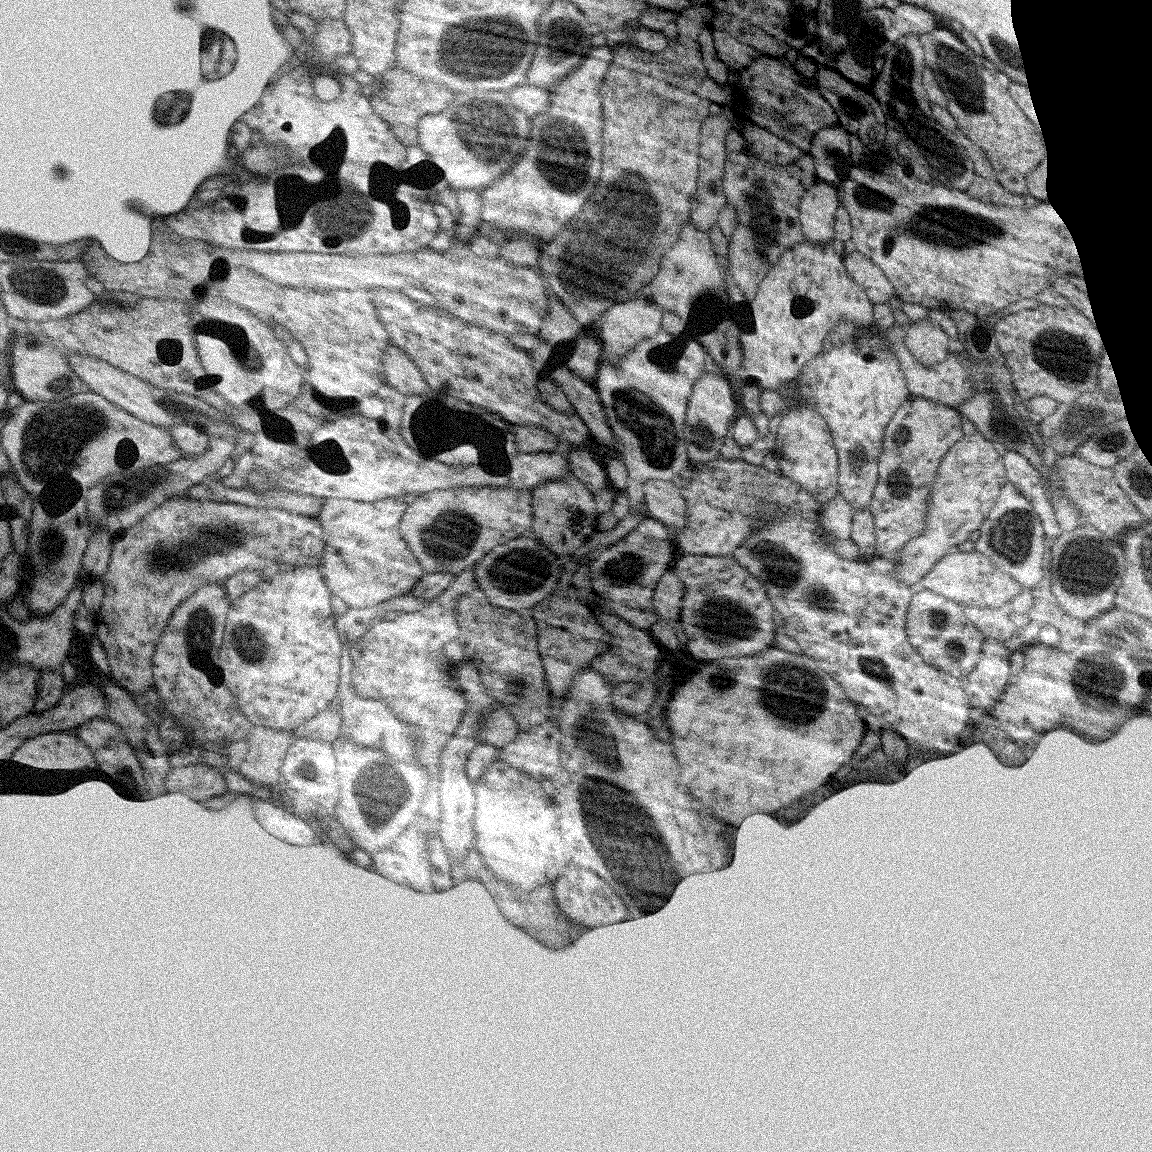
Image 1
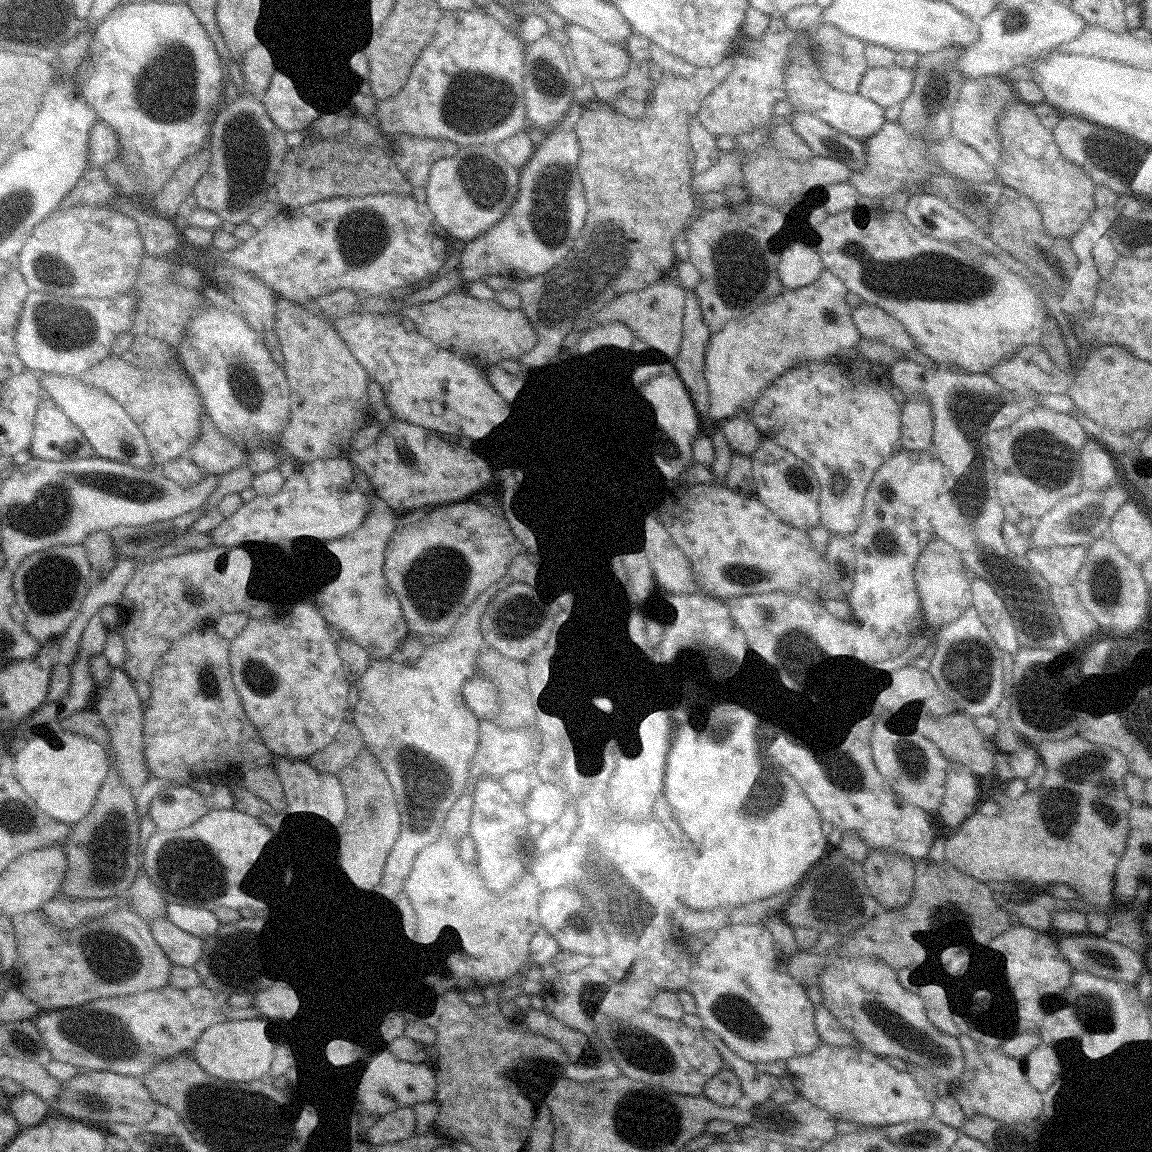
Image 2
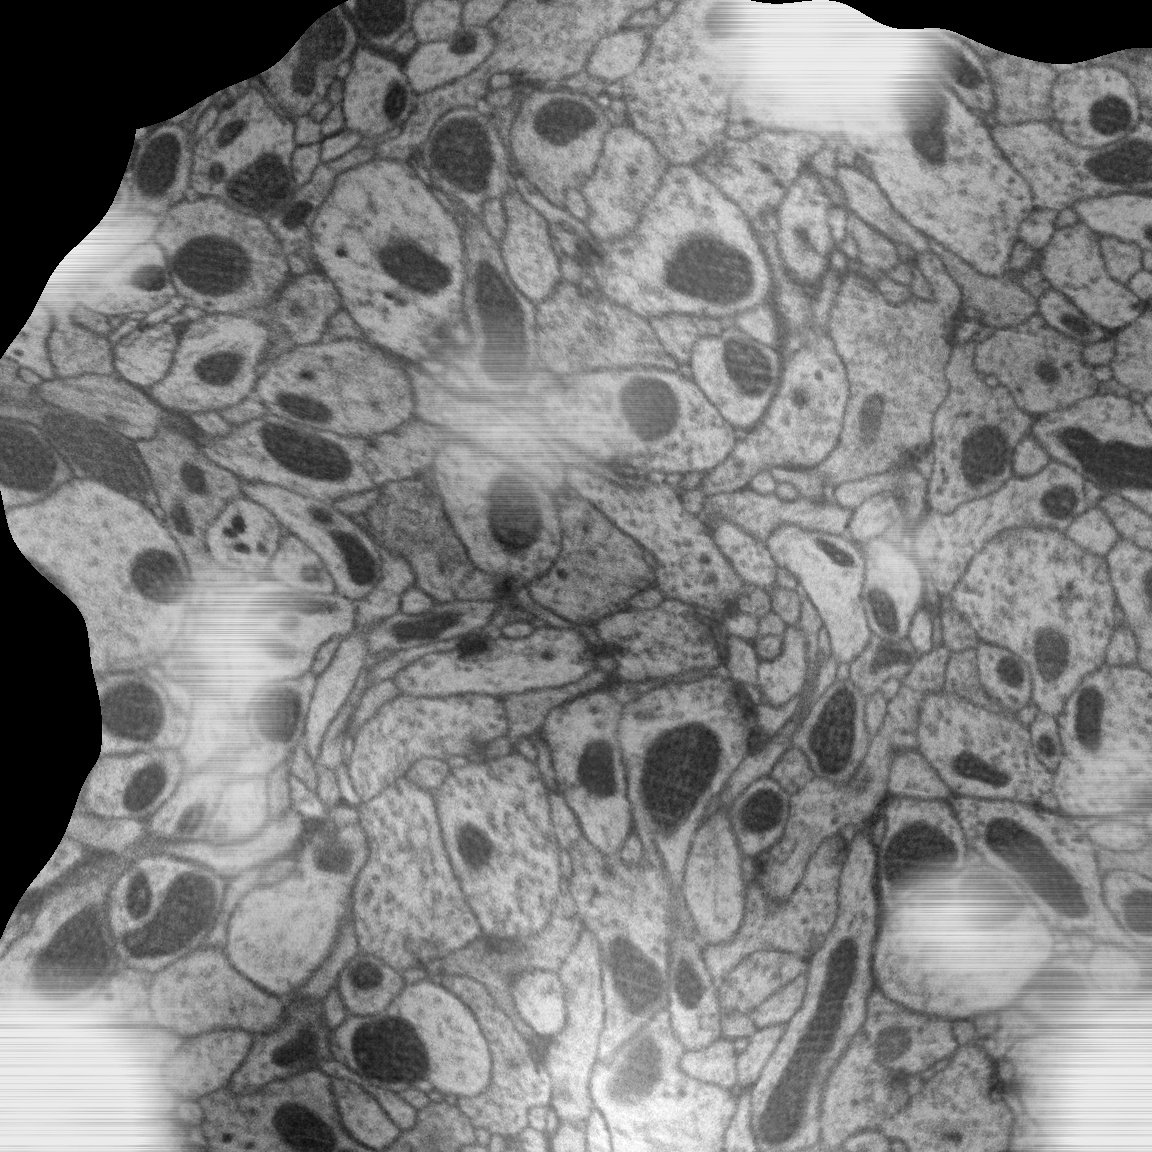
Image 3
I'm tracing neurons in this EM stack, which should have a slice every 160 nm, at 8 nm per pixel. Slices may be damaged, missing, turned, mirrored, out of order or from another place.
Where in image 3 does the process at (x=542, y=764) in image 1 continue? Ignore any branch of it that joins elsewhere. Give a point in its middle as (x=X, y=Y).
(x=781, y=1006)

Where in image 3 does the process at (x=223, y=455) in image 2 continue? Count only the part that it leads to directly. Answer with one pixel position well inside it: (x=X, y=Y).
(x=407, y=523)

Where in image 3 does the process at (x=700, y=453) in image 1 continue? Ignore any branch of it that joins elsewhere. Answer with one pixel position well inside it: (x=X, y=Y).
(x=892, y=592)

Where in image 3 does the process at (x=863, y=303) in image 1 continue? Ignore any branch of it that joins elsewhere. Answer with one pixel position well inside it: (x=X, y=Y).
(x=945, y=546)

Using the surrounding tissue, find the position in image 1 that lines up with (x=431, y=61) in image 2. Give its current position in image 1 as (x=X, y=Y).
(x=407, y=18)

